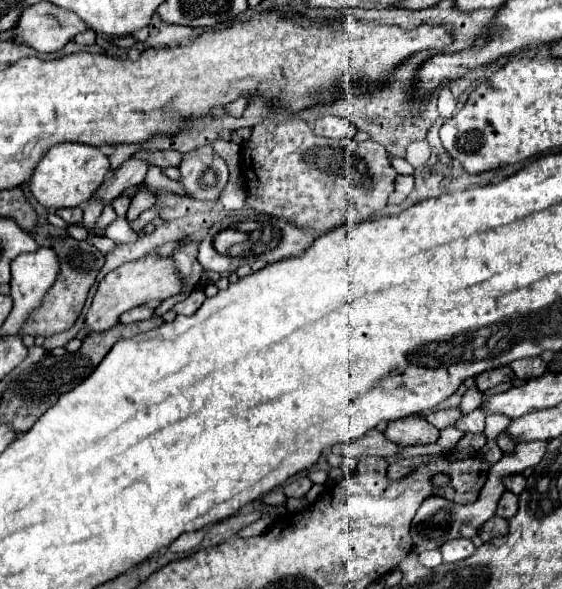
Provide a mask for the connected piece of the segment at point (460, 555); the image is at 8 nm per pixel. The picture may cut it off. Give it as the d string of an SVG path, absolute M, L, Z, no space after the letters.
M451 539L441 547L443 561L459 561L467 559L475 553L475 545L471 539Z

